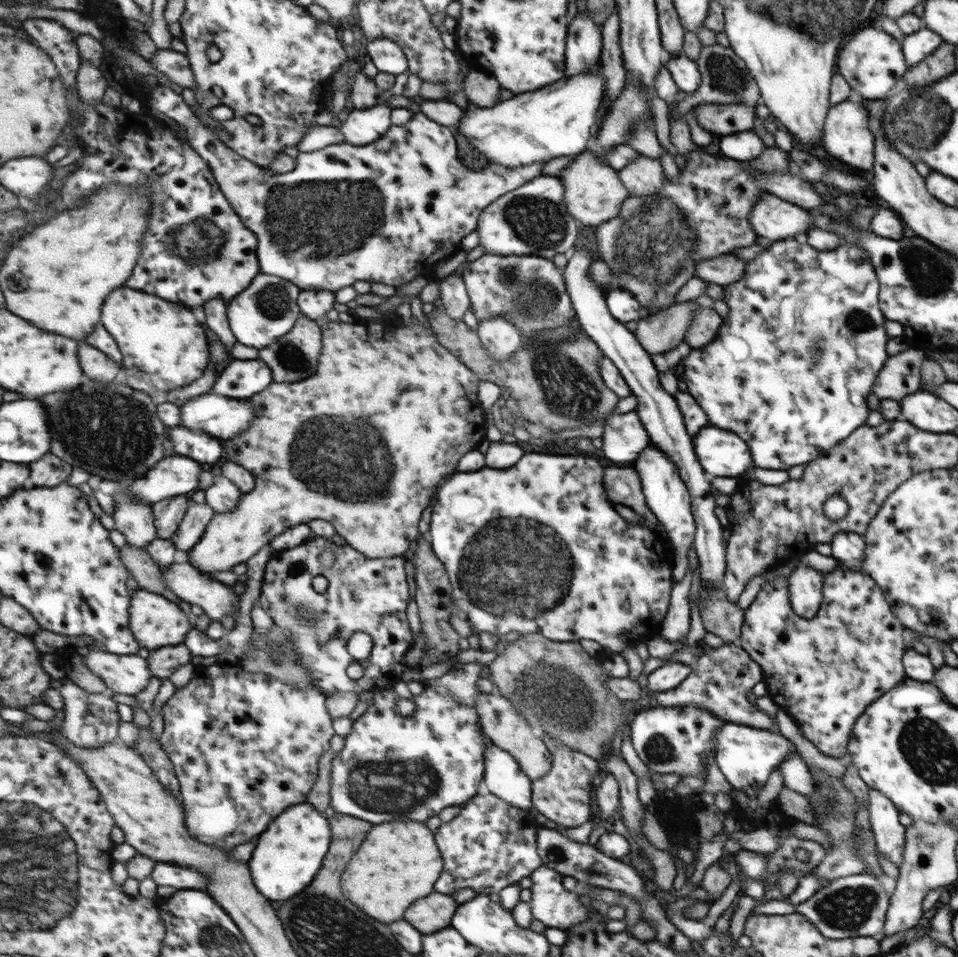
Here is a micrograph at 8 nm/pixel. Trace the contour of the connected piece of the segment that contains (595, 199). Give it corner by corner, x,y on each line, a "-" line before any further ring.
585,150
573,156
572,160
556,176
565,185
564,203
581,225
593,226
603,224
610,218
617,217
621,206
630,197
630,192
621,181
619,174
607,163
602,163
593,153

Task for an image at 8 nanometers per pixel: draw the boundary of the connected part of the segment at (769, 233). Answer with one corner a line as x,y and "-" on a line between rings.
771,194
757,198
750,212
750,225
757,236
771,242
794,239
812,226
811,217
805,209

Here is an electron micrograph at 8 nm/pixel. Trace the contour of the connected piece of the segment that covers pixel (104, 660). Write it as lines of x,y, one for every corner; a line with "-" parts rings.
101,649
80,652
84,664
106,683
109,693
134,696
147,688
151,678
155,678
147,659
136,654
113,654

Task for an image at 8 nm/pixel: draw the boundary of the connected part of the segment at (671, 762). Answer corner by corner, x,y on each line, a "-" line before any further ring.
688,704
682,707
651,707
645,711
638,711
631,719
631,724
628,726
628,740
633,747
633,750
636,752
636,755
639,757
639,760
643,762
645,766
647,766
649,772
658,772
661,774
677,774
679,778
683,776
695,776
696,774
700,774
702,770
708,770
705,768
707,763
702,763
701,758
699,758
699,754
703,752
703,756
709,756
709,754
713,754
716,751
716,740
714,737
714,733
716,730
724,726
726,722
723,718
719,718
716,714
709,712
708,710
701,710
697,705

